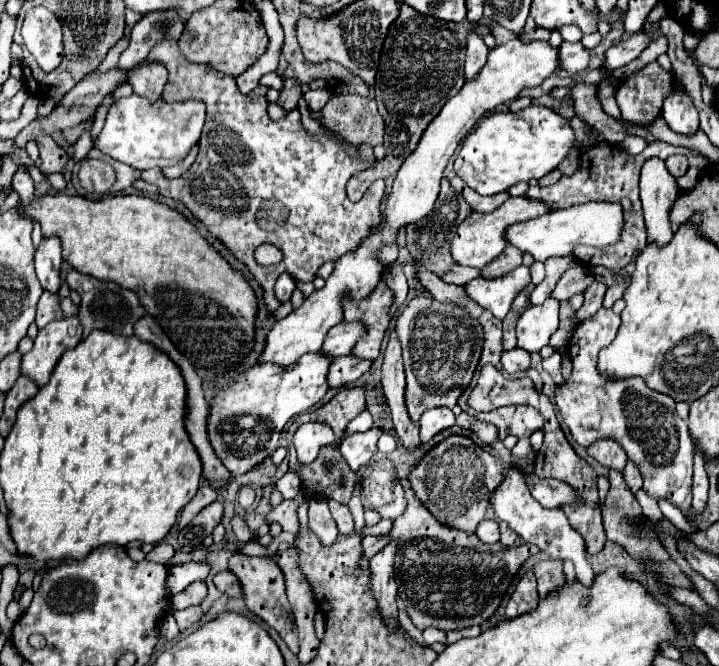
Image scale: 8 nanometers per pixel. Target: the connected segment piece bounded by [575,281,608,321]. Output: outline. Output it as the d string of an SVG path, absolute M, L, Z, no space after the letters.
M594 281L584 292L582 307L576 311L575 316L579 321L591 317L602 307L603 299L608 287L598 281Z

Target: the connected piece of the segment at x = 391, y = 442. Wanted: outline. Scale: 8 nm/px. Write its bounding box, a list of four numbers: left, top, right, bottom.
[377,432,396,453]

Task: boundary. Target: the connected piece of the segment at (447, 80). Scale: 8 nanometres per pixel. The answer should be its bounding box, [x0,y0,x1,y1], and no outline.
[348,3,470,201]

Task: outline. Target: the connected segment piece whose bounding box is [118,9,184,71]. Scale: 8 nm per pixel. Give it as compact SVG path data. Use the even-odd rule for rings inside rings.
M172 9L144 15L142 21L138 21L138 23L132 27L130 45L128 45L128 49L120 55L118 67L124 69L124 71L134 69L136 65L140 65L140 61L146 59L146 55L150 53L150 49L152 49L158 41L162 41L164 37L178 39L182 31L184 31L184 23L182 23L180 17L176 15L176 11L172 11Z

